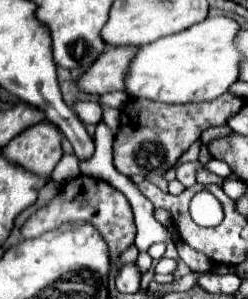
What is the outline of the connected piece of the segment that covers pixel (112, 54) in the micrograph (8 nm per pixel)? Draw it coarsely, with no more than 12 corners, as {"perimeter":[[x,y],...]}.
{"perimeter":[[108,46],[80,88],[102,96],[124,90],[134,46]]}

